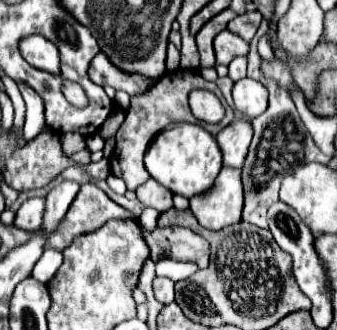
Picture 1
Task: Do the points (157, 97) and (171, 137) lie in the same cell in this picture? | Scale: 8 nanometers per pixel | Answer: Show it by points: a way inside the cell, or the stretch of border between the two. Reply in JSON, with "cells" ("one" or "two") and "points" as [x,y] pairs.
{"cells":"two","points":[[146,168],[143,159],[148,146],[169,125],[189,122],[190,124],[201,126],[211,134]]}

